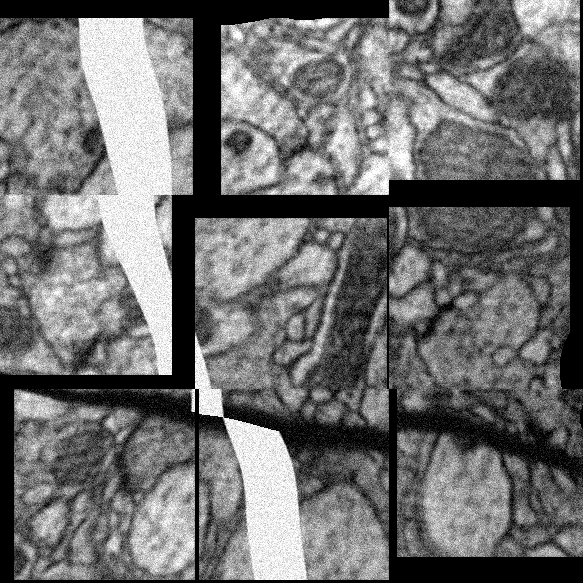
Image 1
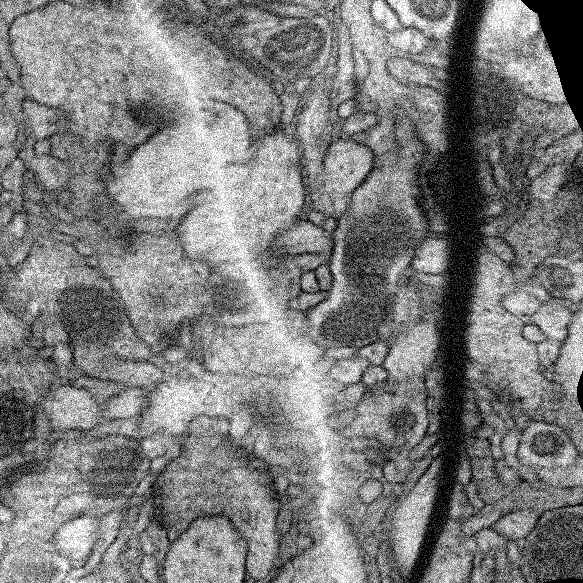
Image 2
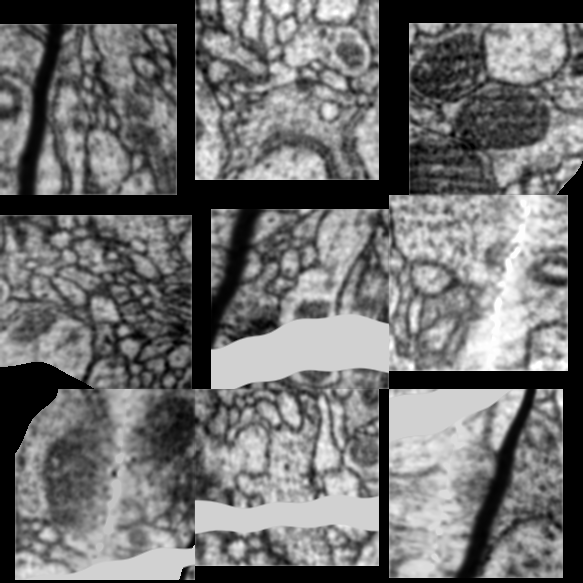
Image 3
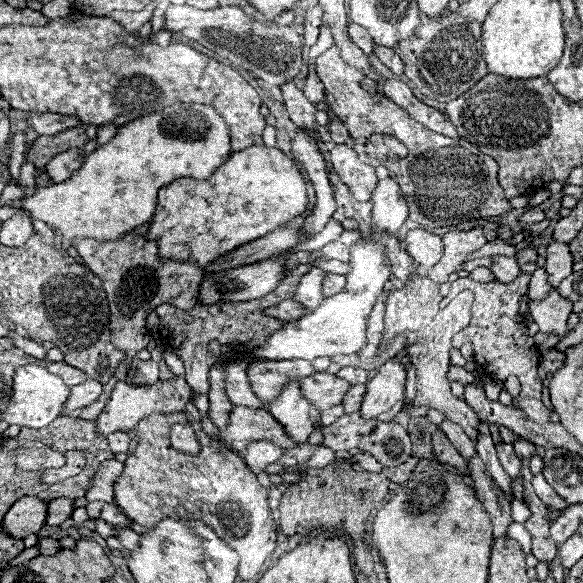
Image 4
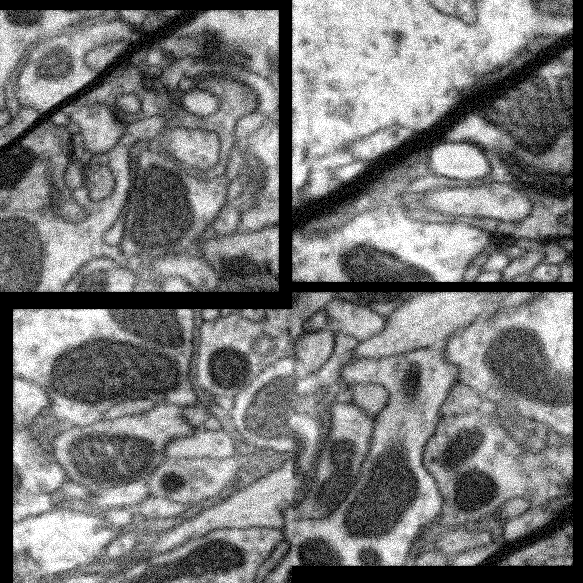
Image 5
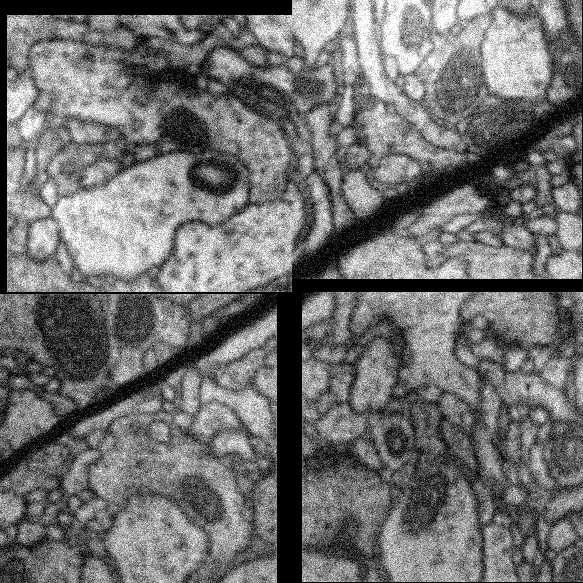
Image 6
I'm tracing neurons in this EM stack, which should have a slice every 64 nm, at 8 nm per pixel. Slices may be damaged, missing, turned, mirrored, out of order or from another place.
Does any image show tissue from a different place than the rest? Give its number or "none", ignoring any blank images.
5

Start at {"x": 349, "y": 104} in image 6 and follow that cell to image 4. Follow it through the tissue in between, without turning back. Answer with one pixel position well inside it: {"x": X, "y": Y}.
{"x": 326, "y": 39}

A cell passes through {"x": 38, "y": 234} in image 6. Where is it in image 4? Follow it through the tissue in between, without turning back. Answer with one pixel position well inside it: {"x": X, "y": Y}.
{"x": 14, "y": 232}

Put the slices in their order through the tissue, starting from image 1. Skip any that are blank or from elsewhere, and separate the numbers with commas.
1, 2, 3, 4, 6

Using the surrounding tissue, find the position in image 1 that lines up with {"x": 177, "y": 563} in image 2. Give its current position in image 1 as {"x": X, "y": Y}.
{"x": 143, "y": 524}

